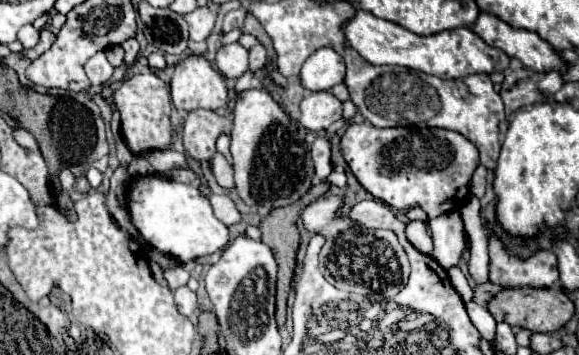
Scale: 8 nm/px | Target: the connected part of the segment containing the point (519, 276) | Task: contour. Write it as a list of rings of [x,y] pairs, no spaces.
[[[485,231],[485,235],[487,235],[487,241],[489,241],[489,281],[491,283],[497,283],[501,287],[543,289],[543,287],[551,287],[555,281],[559,281],[557,259],[555,259],[553,251],[537,249],[529,259],[519,259],[519,257],[509,253],[507,245],[493,231]]]

